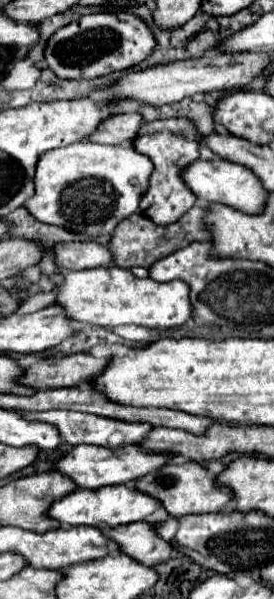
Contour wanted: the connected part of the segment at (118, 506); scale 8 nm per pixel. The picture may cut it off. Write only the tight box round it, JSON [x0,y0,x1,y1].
[50,485,160,531]

